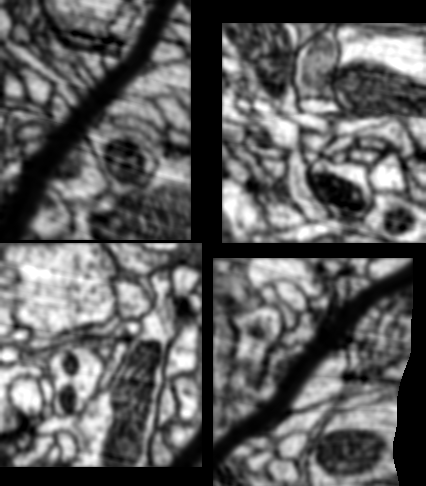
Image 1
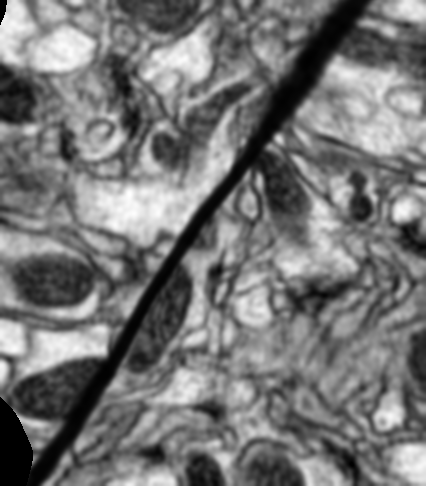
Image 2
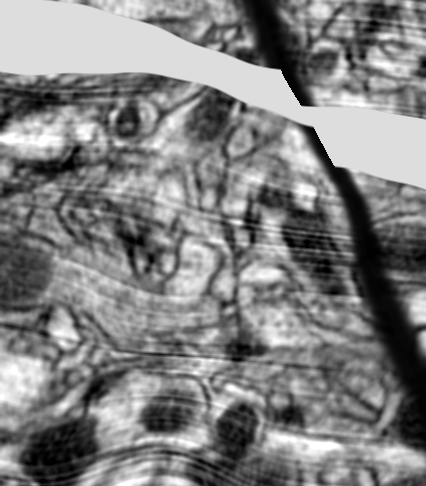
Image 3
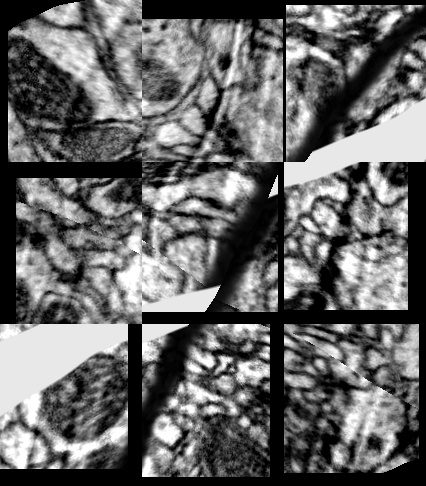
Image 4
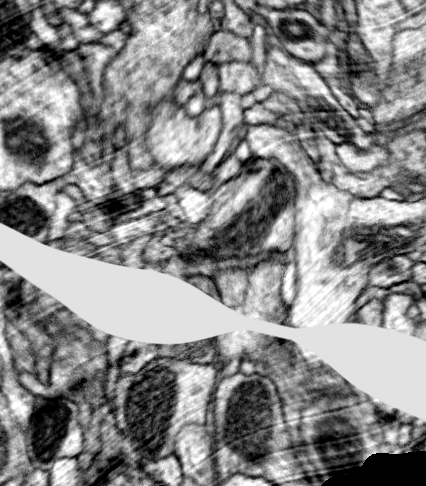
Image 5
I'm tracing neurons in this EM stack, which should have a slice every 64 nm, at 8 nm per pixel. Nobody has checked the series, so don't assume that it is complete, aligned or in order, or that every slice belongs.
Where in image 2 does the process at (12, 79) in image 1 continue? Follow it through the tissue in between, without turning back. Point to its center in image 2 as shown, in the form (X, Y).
(392, 415)

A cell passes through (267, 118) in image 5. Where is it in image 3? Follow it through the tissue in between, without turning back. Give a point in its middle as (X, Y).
(209, 199)

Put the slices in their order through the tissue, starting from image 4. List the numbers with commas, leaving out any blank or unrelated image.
4, 1, 2, 3, 5

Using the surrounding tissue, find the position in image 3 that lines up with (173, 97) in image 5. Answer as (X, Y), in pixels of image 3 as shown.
(152, 290)

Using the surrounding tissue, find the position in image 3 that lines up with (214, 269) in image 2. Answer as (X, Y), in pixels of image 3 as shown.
(256, 217)

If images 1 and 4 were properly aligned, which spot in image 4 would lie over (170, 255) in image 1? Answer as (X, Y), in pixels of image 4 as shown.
(361, 174)

